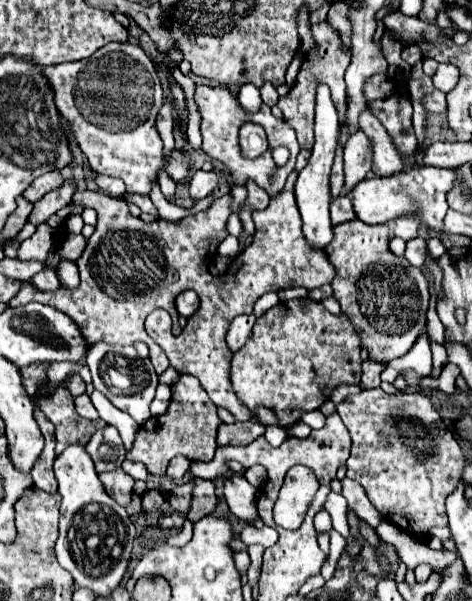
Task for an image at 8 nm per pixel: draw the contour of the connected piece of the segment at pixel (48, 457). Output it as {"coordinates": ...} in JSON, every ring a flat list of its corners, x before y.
{"coordinates":[[38,413,38,423,40,423,40,429,44,433,44,439,46,439,46,445,38,457,38,461,34,463,32,467,32,479,34,479,34,485,46,493,56,493,58,485,56,485,56,477,54,477,54,471,52,471,52,463,56,459,56,451,54,451,54,429,50,429,50,421]]}

